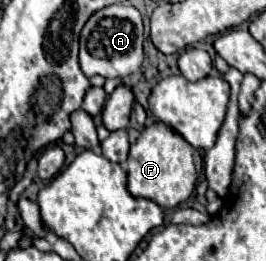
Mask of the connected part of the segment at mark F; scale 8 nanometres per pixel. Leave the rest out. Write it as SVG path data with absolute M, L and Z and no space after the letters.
M153 123L145 127L139 139L131 145L127 159L127 189L133 197L151 199L163 209L175 209L179 203L187 201L195 191L199 171L193 161L195 149L173 129L163 123Z

